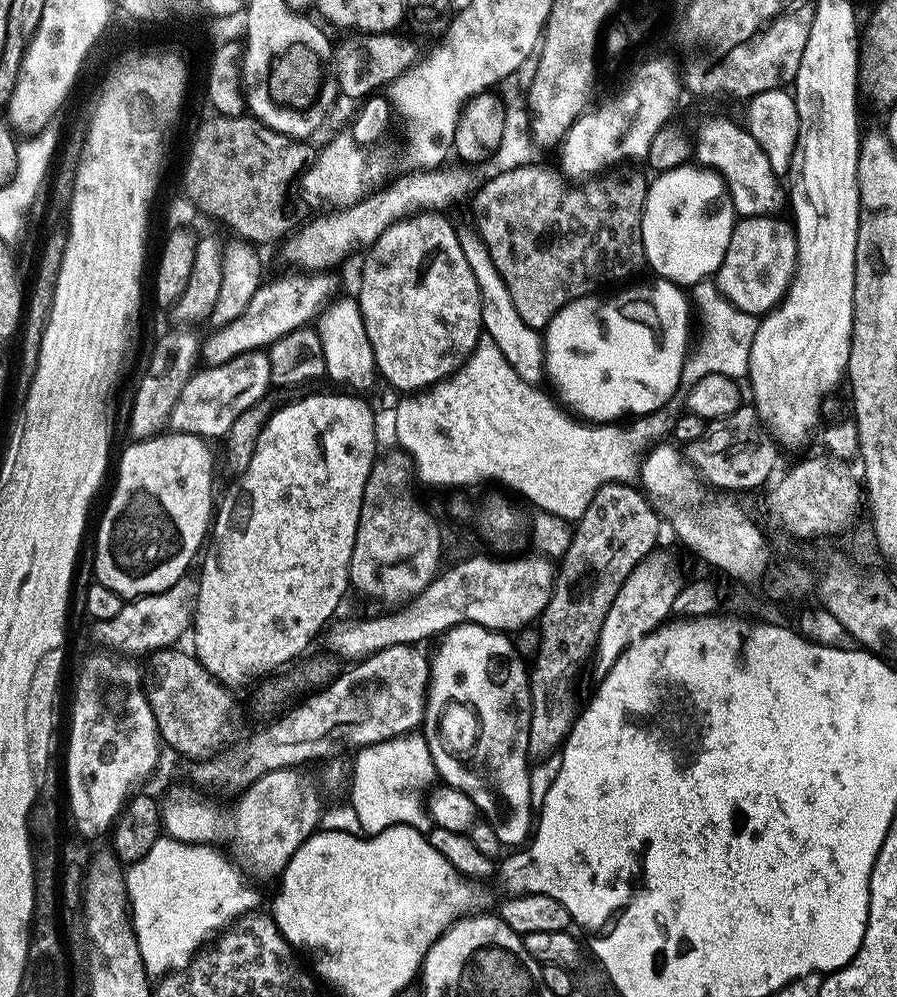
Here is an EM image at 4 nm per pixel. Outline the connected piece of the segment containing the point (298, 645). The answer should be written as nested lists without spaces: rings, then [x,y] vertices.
[[[326,392],[322,396],[308,396],[305,400],[300,400],[294,404],[288,404],[285,408],[280,409],[278,412],[273,411],[269,415],[268,419],[264,422],[264,428],[260,431],[260,437],[258,442],[254,446],[254,454],[250,458],[250,462],[239,473],[240,481],[236,484],[236,489],[225,498],[224,501],[219,501],[218,511],[214,516],[214,523],[210,528],[210,543],[207,545],[206,551],[203,553],[204,565],[201,566],[200,572],[198,571],[198,587],[196,590],[196,606],[192,614],[192,623],[190,625],[190,637],[192,636],[191,647],[194,649],[194,655],[197,660],[200,661],[201,666],[210,673],[216,681],[224,686],[231,686],[230,684],[244,684],[251,676],[260,676],[259,678],[267,677],[269,674],[275,673],[280,670],[283,664],[291,665],[292,659],[295,656],[297,658],[303,657],[308,651],[308,643],[315,638],[320,632],[320,627],[331,618],[336,612],[336,607],[344,600],[344,591],[349,591],[350,585],[348,583],[348,567],[350,566],[350,554],[354,550],[354,542],[356,541],[356,531],[358,530],[358,518],[360,517],[360,511],[362,510],[362,498],[364,497],[364,491],[366,490],[366,478],[370,474],[372,464],[376,460],[378,455],[378,449],[376,449],[376,416],[372,413],[372,408],[364,400],[359,400],[359,395],[348,394],[352,396],[343,396],[340,392]]]

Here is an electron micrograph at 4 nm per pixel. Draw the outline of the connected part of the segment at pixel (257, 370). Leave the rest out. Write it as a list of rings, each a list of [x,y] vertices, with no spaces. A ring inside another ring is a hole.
[[[261,349],[244,352],[220,367],[205,367],[202,370],[193,373],[182,388],[170,416],[170,424],[175,431],[200,436],[205,440],[225,437],[238,416],[261,403],[272,386],[269,356],[267,351]]]

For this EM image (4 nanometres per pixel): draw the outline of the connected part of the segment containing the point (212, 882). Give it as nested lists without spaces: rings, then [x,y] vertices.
[[[160,838],[141,861],[127,869],[132,929],[149,977],[160,978],[187,966],[209,937],[257,907],[255,890],[240,878],[237,867],[214,849],[212,844],[183,844],[180,840]]]

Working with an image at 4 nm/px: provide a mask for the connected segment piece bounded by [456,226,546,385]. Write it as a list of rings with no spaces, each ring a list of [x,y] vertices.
[[[475,227],[460,228],[456,237],[462,246],[462,254],[466,254],[466,262],[474,274],[474,282],[478,282],[478,294],[482,302],[483,335],[489,336],[502,350],[502,358],[514,366],[514,374],[522,378],[522,382],[539,385],[545,379],[544,371],[544,337],[539,331],[526,322],[522,322],[518,310],[514,310],[514,301],[510,298],[510,290],[506,290],[506,282],[502,282],[502,274],[498,274],[498,266],[494,266],[494,258],[490,258],[490,250],[482,242]]]

